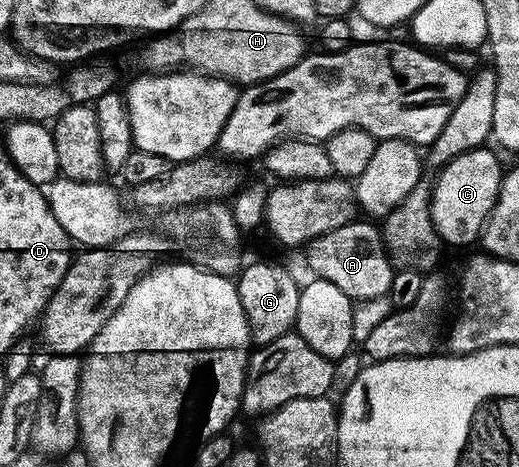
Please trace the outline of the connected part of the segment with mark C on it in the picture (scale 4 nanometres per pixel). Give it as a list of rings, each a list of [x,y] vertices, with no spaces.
[[[488,147],[471,149],[462,155],[458,155],[453,161],[447,161],[439,170],[440,173],[436,177],[436,182],[430,185],[430,200],[428,210],[430,211],[430,219],[439,240],[446,246],[448,245],[468,245],[479,238],[482,227],[486,223],[486,219],[490,215],[490,211],[498,197],[500,190],[500,179],[502,176],[502,168],[500,169],[500,161],[494,154],[488,150]]]

